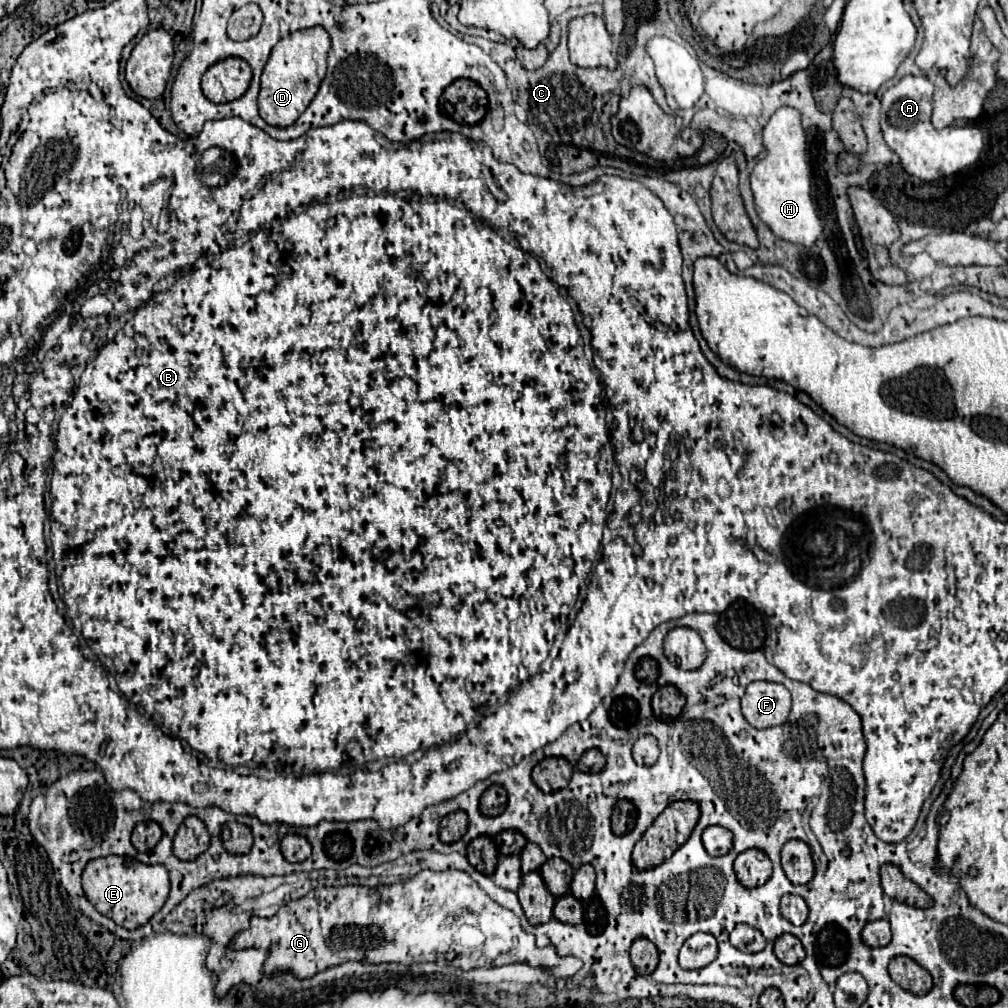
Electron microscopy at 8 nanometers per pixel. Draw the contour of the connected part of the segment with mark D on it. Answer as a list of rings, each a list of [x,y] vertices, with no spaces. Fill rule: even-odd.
[[[321,26],[291,32],[287,38],[275,44],[263,68],[259,92],[259,114],[267,124],[285,128],[291,126],[305,112],[309,102],[315,98],[321,80],[325,78],[329,48],[331,38]]]

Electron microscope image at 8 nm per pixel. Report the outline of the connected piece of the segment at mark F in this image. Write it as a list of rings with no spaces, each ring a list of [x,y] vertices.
[[[751,682],[741,698],[741,710],[753,728],[779,726],[789,716],[791,692],[777,682]]]

